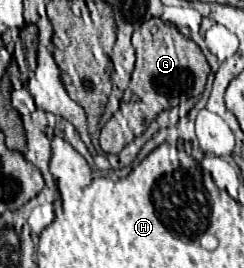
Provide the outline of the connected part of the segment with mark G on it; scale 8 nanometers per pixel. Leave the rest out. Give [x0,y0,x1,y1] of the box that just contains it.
[100,19,210,155]

